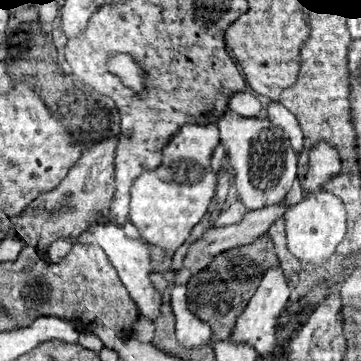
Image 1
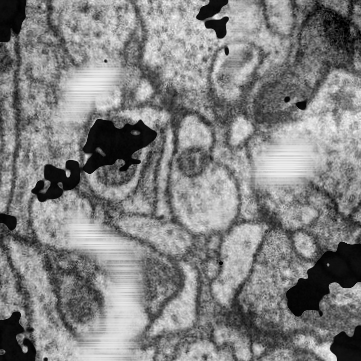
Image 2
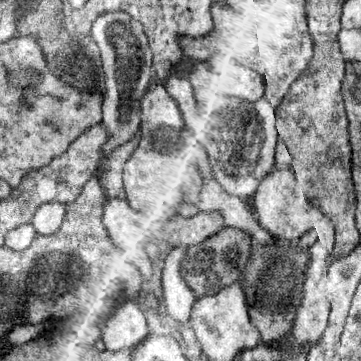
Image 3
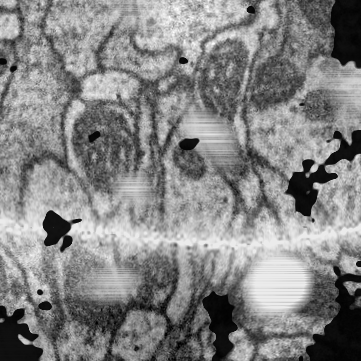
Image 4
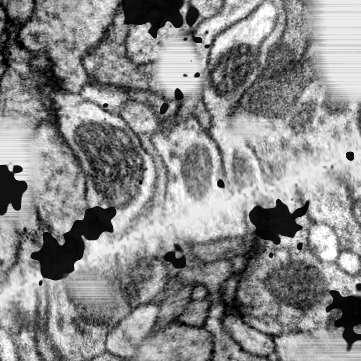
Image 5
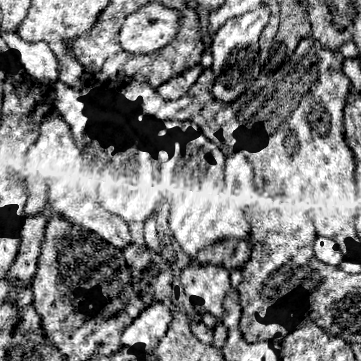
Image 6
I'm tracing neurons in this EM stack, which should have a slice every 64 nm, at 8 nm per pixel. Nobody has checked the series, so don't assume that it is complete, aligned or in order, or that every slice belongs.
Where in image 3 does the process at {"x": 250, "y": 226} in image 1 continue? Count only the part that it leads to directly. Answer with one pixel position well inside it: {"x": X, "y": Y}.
{"x": 183, "y": 231}

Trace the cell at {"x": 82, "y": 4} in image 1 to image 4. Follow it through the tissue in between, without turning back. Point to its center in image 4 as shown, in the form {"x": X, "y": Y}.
{"x": 220, "y": 84}

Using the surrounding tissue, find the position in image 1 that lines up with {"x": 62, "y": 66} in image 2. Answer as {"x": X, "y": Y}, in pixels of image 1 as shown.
{"x": 309, "y": 81}

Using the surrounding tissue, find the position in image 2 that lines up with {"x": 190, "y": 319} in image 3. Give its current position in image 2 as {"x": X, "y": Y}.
{"x": 167, "y": 327}

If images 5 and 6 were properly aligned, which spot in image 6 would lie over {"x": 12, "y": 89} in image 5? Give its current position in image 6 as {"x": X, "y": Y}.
{"x": 17, "y": 95}

